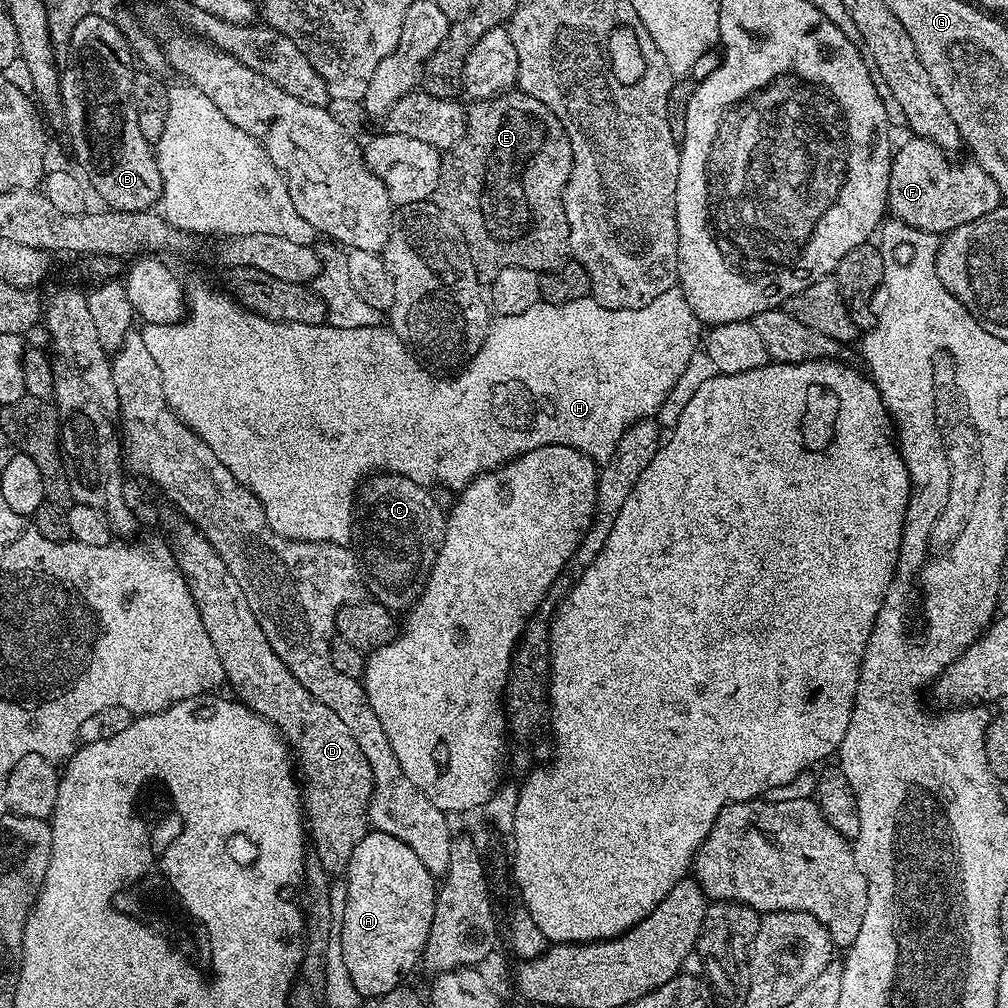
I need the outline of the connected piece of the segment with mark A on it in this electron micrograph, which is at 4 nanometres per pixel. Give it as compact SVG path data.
M370 830L354 846L354 854L346 873L348 897L344 916L338 920L338 947L347 973L361 997L381 998L405 983L407 976L421 963L424 947L430 938L430 926L434 922L438 880L422 866L422 861L406 842L390 838L390 834Z

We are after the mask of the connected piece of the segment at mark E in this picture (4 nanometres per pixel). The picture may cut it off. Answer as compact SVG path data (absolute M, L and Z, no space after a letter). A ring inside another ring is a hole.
M509 90L501 92L499 96L492 96L488 100L474 100L467 105L468 125L464 131L464 137L452 148L447 149L440 157L440 169L438 170L438 186L434 203L440 207L448 217L454 222L454 226L460 231L464 238L464 243L468 245L468 253L472 259L472 264L480 264L488 276L496 272L496 268L504 267L525 267L539 274L546 272L556 272L570 260L568 251L568 223L566 222L566 210L564 209L564 187L570 178L572 169L572 147L570 138L558 122L554 110L545 104L537 104L530 94L519 90Z

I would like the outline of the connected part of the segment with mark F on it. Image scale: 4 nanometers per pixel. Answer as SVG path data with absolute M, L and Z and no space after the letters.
M909 137L908 141L895 149L887 186L887 209L899 223L940 236L1000 207L1004 197L998 190L997 183L975 161L950 162L950 160L951 157L941 150L936 143L920 137Z

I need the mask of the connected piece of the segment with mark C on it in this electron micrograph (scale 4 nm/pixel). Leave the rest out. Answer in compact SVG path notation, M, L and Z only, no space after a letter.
M373 474L365 479L356 494L358 535L354 544L364 573L366 592L371 599L386 606L393 614L404 614L414 607L416 599L424 592L444 541L444 531L448 525L446 512L445 509L440 509L439 502L428 492L431 491L425 485L405 476Z

